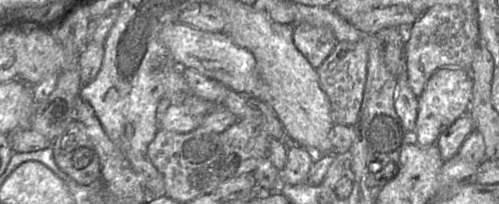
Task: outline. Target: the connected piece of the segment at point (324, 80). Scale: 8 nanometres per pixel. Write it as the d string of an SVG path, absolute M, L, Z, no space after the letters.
M363 38L357 42L337 42L331 54L316 69L321 89L330 102L334 125L353 126L359 116L367 76L368 55Z

